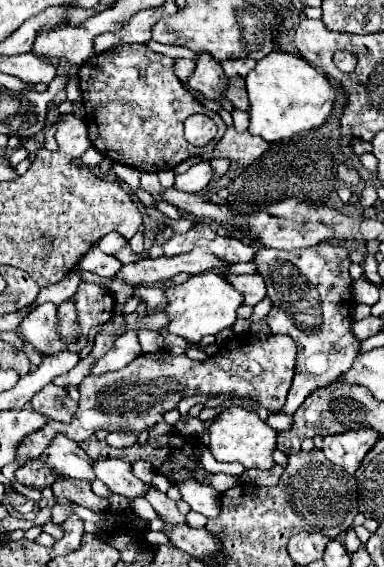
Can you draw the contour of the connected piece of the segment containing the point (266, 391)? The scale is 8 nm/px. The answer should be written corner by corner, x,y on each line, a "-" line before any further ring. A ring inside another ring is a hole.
236,334
236,338
228,340
220,352
210,356
206,362
196,362
190,360
186,354
172,356
168,350
160,350
154,354
140,354
140,358
132,360
128,366
122,370
116,370
112,374
102,374
100,378
84,378
78,386
80,390
80,402
78,402
78,412
76,418
72,418
70,424
64,422
48,422
44,430
38,430
36,434
30,434
24,440
24,446
18,450
18,460
26,458
38,458
42,450
48,446
48,440
52,440
58,432
68,434
68,438
82,442
88,436
92,436
96,430
108,430
108,432
134,432
140,436
144,430
156,426
158,422
164,420
164,414
174,410
182,398
188,396
252,396
258,400
264,408
270,412
278,412
284,406
284,398
290,390
292,376
294,376
294,362
296,362
296,344
288,336
270,336
268,340
260,340
252,334

